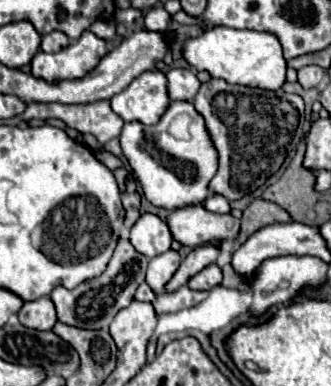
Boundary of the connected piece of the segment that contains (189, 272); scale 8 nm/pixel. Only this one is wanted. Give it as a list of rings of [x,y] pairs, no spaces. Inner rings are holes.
[[[200,246],[200,248],[194,248],[186,260],[182,260],[180,268],[174,272],[174,276],[170,278],[170,282],[166,284],[166,292],[174,292],[178,290],[180,286],[184,286],[194,274],[198,274],[204,266],[212,264],[218,256],[218,248],[216,246]]]

